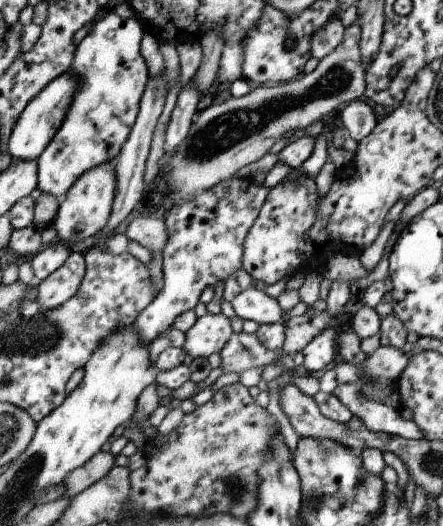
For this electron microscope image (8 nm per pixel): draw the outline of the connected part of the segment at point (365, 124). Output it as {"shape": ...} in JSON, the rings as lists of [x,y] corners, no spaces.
{"shape":[[[367,100],[352,101],[340,114],[346,133],[358,143],[366,139],[378,125],[372,108],[372,103]]]}

